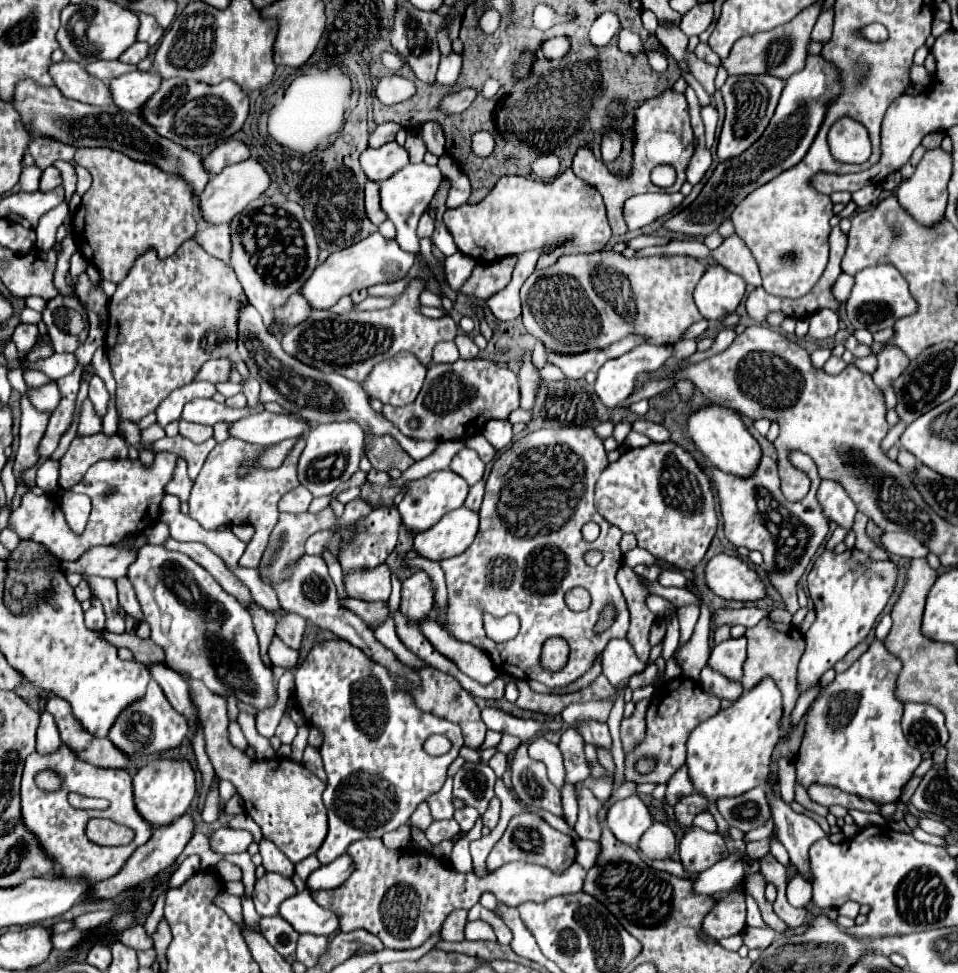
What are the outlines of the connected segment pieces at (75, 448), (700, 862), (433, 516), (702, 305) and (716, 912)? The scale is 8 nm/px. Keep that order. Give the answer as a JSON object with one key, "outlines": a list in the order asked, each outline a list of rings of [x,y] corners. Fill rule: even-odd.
{"outlines":[[[[97,432],[91,436],[77,436],[59,460],[59,488],[73,488],[97,460],[125,460],[125,456],[129,456],[129,448],[121,434],[107,436],[105,432]]],[[[693,828],[683,836],[679,844],[679,856],[685,872],[701,874],[717,860],[727,856],[727,846],[717,832],[711,834],[701,828]]],[[[439,470],[439,472],[427,474],[425,478],[403,482],[403,488],[405,488],[405,496],[397,506],[397,510],[403,518],[403,524],[415,532],[429,530],[433,524],[441,520],[443,514],[463,506],[469,494],[469,484],[465,484],[465,480],[461,480],[461,476],[457,476],[453,470]]],[[[709,266],[695,288],[695,304],[707,320],[723,318],[739,306],[745,294],[745,280],[721,266]]],[[[725,896],[703,920],[705,932],[713,936],[715,940],[729,938],[735,934],[741,934],[747,926],[745,922],[745,896]]]]}

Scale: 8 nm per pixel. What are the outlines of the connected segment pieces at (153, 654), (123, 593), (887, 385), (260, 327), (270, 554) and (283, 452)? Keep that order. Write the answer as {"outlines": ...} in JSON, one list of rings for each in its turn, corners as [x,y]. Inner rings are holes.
{"outlines":[[[[103,630],[103,636],[117,646],[129,648],[135,654],[137,662],[155,662],[155,660],[163,662],[165,660],[163,650],[157,644],[153,644],[151,640],[141,640],[137,636],[129,636],[129,634],[113,634],[107,630]]],[[[119,578],[115,582],[117,582],[117,588],[119,588],[119,604],[121,604],[121,608],[141,622],[143,620],[143,614],[141,614],[141,608],[139,608],[139,602],[135,598],[135,592],[133,592],[131,582],[127,578]]],[[[885,346],[877,356],[877,360],[879,360],[879,366],[873,374],[873,382],[881,388],[887,408],[895,408],[897,396],[893,394],[893,380],[897,380],[901,372],[905,372],[905,368],[909,366],[909,360],[897,346]]],[[[245,302],[239,308],[239,320],[237,320],[237,352],[241,356],[241,360],[247,364],[249,374],[259,380],[261,384],[261,400],[263,402],[277,402],[281,408],[313,420],[313,422],[343,422],[343,420],[353,420],[357,422],[365,432],[371,434],[391,434],[403,448],[405,452],[409,452],[409,456],[413,456],[413,460],[421,460],[425,456],[429,456],[435,448],[437,442],[415,442],[403,434],[399,434],[399,430],[387,422],[379,412],[375,412],[369,402],[367,402],[367,392],[363,390],[363,386],[355,380],[349,380],[341,374],[325,374],[321,370],[309,368],[307,364],[301,364],[299,360],[293,360],[293,356],[289,356],[283,348],[281,348],[281,340],[267,330],[267,326],[261,320],[261,314],[249,304]]],[[[331,506],[323,508],[323,510],[317,512],[317,514],[313,514],[313,512],[301,512],[301,514],[281,512],[281,514],[279,514],[279,522],[277,522],[275,530],[271,532],[269,548],[265,550],[265,554],[263,554],[263,562],[259,564],[261,576],[263,576],[263,578],[269,578],[271,582],[279,582],[279,580],[285,576],[283,570],[285,570],[289,564],[297,562],[297,560],[305,554],[305,550],[303,550],[305,540],[307,540],[311,534],[319,532],[319,530],[327,530],[327,528],[331,528],[335,522],[337,522],[337,520],[335,520],[335,514],[333,514]]],[[[293,438],[293,440],[285,440],[285,442],[279,442],[279,444],[271,446],[271,448],[259,458],[257,464],[259,464],[259,466],[265,466],[265,468],[277,468],[277,466],[281,466],[283,458],[287,456],[289,448],[291,448],[295,442],[297,442],[297,438]]]]}

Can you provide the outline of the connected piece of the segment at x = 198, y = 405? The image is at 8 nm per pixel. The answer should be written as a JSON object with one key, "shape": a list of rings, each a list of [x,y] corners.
{"shape":[[[197,398],[185,404],[181,418],[191,420],[191,422],[201,422],[201,424],[215,424],[221,420],[239,420],[253,414],[251,410],[231,410],[225,404],[217,404],[215,400],[209,398]]]}

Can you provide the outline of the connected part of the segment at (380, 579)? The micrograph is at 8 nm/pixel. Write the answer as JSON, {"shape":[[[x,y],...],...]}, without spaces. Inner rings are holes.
{"shape":[[[387,564],[377,568],[367,568],[365,572],[347,572],[343,574],[345,590],[351,598],[359,600],[389,600],[391,594],[391,570]]]}

